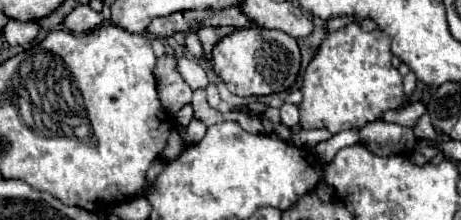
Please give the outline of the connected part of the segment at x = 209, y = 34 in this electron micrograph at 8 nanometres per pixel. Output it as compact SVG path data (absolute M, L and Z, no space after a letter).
M203 26L197 30L197 36L203 44L203 50L205 50L205 58L209 60L211 58L211 48L227 34L231 34L235 28L233 26Z

